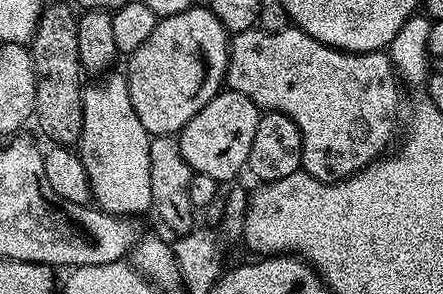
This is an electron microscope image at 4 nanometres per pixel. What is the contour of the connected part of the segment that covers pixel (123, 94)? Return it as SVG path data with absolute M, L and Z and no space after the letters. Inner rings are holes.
M105 74L94 84L86 83L81 89L83 102L83 130L79 141L79 155L83 162L83 170L89 175L91 200L102 212L110 212L113 216L138 218L145 211L153 208L153 191L151 190L151 139L147 130L143 130L143 122L139 122L139 114L135 114L135 106L131 106L129 97L129 81L124 75Z

